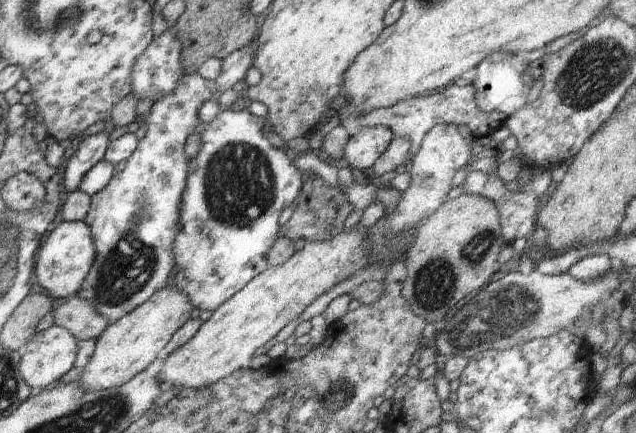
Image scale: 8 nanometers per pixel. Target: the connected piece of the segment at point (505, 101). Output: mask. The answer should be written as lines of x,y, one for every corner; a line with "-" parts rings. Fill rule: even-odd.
515,55
514,59
504,59
503,61
488,61
487,59
482,61
476,69
476,79
472,84
476,93
474,93
476,106
480,111
484,113
504,113
506,117
511,117
516,111
526,106
526,101
528,101
528,96
532,86
530,73
521,66
519,62
519,56

